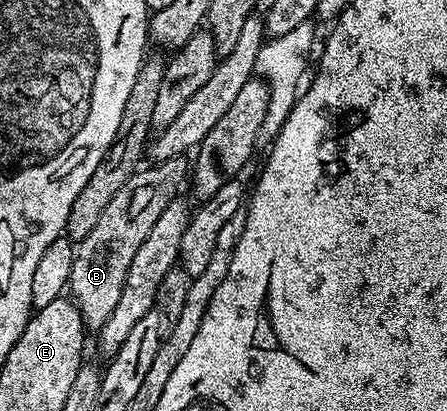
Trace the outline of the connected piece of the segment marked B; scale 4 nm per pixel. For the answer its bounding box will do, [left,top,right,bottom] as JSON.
[68,156,188,330]

